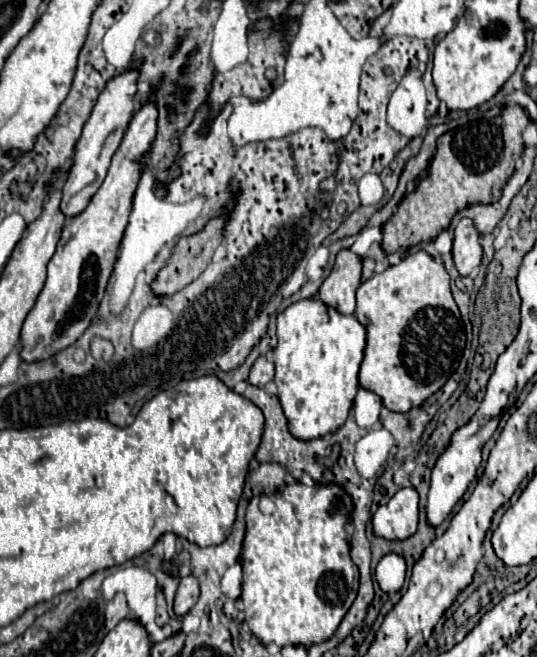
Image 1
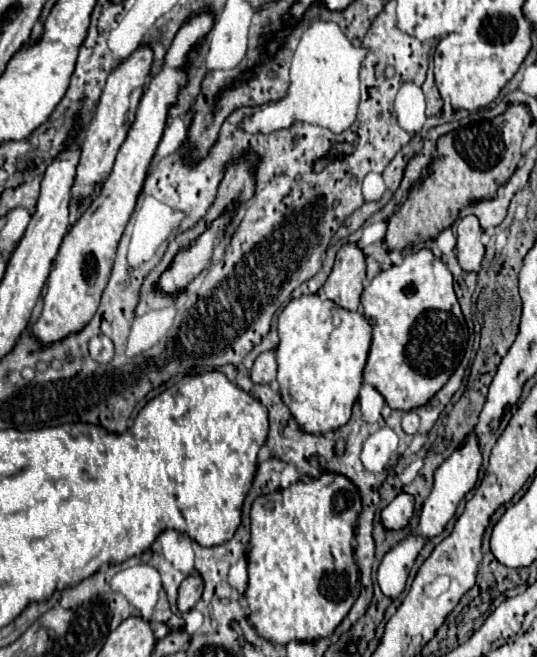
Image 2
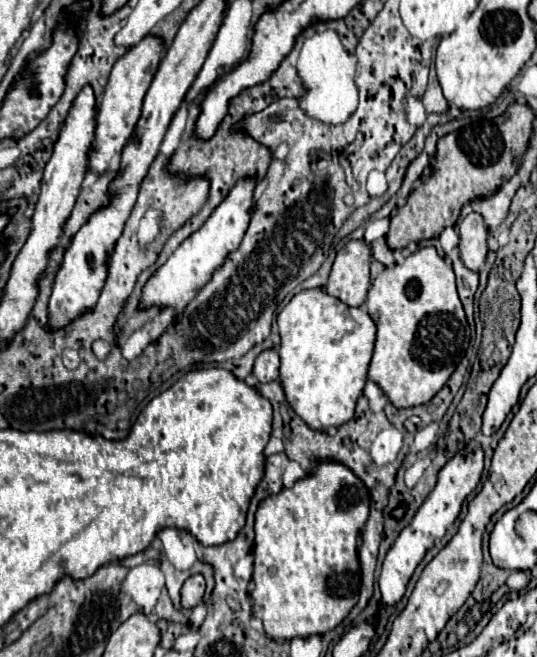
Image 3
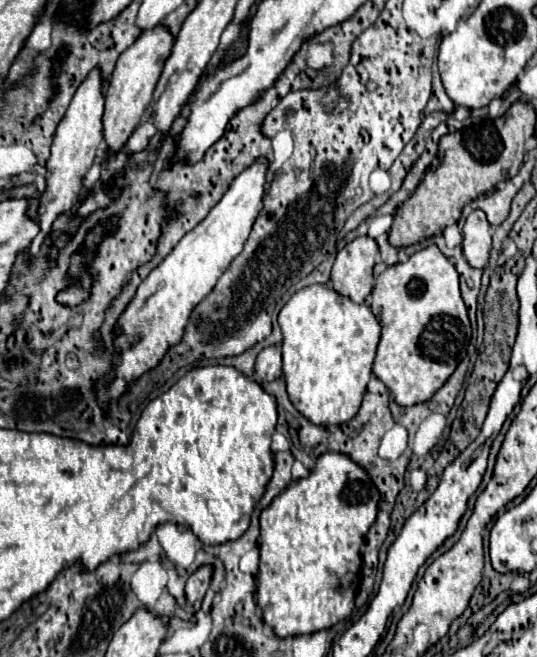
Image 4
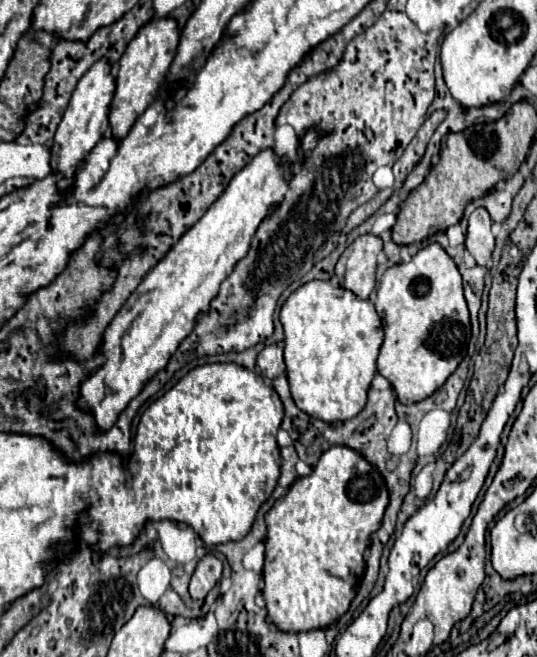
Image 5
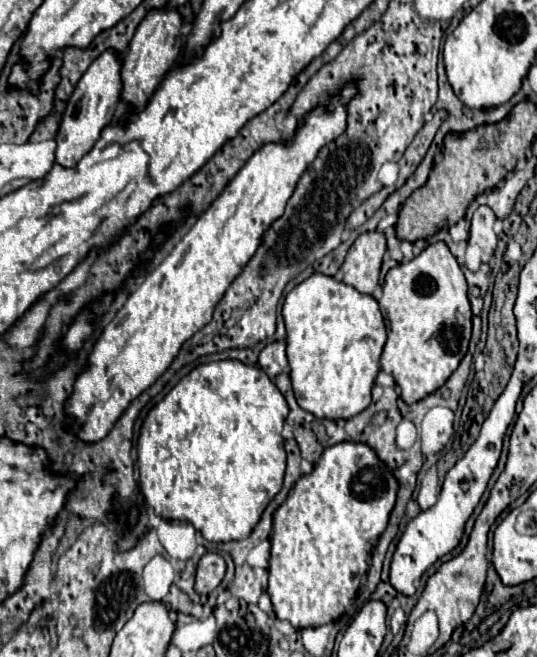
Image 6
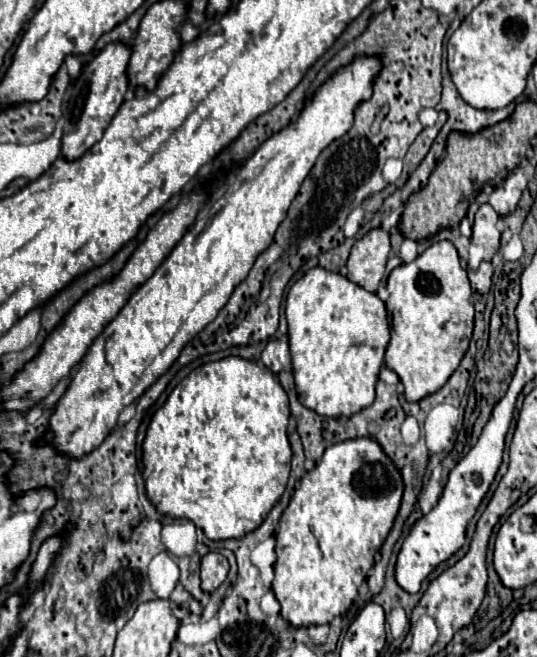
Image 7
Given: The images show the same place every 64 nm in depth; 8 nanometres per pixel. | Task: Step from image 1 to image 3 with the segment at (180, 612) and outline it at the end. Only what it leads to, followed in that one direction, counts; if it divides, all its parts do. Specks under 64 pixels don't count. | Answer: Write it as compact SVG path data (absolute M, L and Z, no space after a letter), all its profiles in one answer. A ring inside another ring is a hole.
M202 574L190 576L190 578L184 582L182 590L180 590L182 608L194 608L196 604L200 604L202 598L204 598L204 590L206 590L204 576L202 576Z

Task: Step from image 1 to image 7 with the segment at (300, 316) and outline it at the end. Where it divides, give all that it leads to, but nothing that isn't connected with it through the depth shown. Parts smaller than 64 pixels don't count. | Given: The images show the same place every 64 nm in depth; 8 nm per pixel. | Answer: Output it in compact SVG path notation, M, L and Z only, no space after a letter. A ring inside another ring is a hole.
M320 266L306 272L286 296L286 320L288 320L288 340L292 356L292 374L302 406L314 410L320 416L352 416L374 400L374 386L378 382L378 372L384 364L384 352L390 340L390 326L386 318L384 302L374 294L356 284L346 276L328 272Z

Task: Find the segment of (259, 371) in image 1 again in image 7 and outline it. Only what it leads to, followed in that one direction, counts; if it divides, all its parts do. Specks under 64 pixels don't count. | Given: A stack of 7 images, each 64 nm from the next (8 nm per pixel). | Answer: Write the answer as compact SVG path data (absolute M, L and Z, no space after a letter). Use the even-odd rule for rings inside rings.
M278 338L268 342L268 346L264 348L262 356L260 356L262 364L272 370L274 374L290 368L290 350L288 350L288 340L286 338Z

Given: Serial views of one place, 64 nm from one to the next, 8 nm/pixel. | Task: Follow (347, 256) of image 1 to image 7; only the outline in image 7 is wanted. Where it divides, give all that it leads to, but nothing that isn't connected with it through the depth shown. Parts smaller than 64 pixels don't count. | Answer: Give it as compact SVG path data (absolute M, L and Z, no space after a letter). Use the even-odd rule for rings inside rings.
M374 228L352 246L350 258L346 262L346 278L368 292L376 292L380 280L384 278L384 266L390 252L390 234L382 228Z

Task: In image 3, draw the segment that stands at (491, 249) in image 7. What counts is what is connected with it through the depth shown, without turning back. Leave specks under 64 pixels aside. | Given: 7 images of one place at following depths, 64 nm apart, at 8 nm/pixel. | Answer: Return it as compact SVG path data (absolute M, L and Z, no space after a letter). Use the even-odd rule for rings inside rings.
M476 212L468 214L460 222L458 230L460 230L458 250L460 250L460 258L464 266L470 270L480 270L488 254L488 242L486 242L488 228L484 226L482 216Z

